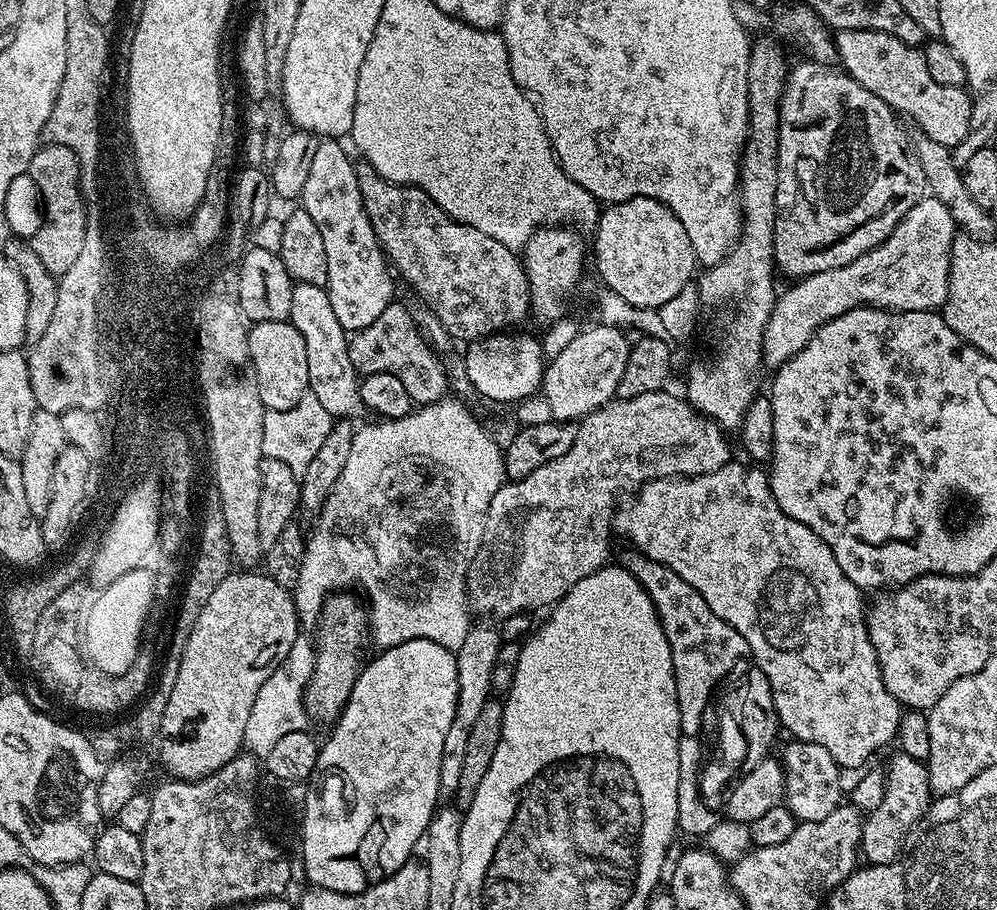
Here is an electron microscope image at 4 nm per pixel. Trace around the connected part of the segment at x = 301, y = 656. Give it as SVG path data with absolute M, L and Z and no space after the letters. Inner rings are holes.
M307 635L296 637L294 646L290 646L290 654L280 663L278 670L262 682L262 690L258 690L258 698L254 698L254 707L250 709L250 719L246 722L244 748L249 753L263 758L286 734L305 731L309 727L308 707L304 704L304 688L312 677L316 654L314 644Z

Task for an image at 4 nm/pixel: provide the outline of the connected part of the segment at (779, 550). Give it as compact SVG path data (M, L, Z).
M729 462L724 464L720 470L715 470L714 473L706 473L701 476L688 476L685 481L671 484L670 481L658 481L658 486L664 486L664 488L652 488L652 490L646 490L641 487L638 492L640 497L640 516L636 516L632 520L632 540L636 543L635 551L641 556L648 557L649 560L658 562L662 566L666 566L670 570L674 570L674 574L678 574L682 578L686 578L686 582L690 582L690 586L694 586L702 598L706 598L706 606L710 606L710 610L714 610L714 614L718 614L718 618L725 620L730 626L734 626L734 630L738 630L738 634L742 634L742 638L746 638L748 643L748 650L753 660L755 667L766 669L768 673L768 681L770 682L770 688L774 694L774 706L778 710L780 715L780 722L785 733L789 737L804 742L818 742L818 746L826 746L826 750L830 750L830 758L834 758L837 764L841 768L844 767L856 767L867 765L872 755L875 754L879 748L884 748L888 743L893 743L896 740L896 731L900 725L900 713L902 711L902 705L894 698L894 694L890 694L890 690L886 690L886 682L882 682L882 670L880 669L880 663L878 658L874 654L874 646L870 642L870 634L868 633L868 621L866 619L866 602L863 601L861 589L854 586L854 582L850 582L850 578L846 578L846 574L842 574L842 566L838 566L838 558L834 558L832 548L826 546L826 542L822 542L822 538L818 538L818 534L814 534L814 530L810 530L806 526L802 526L802 522L798 522L794 518L790 518L780 507L778 502L774 498L772 488L768 484L768 473L763 467L752 466L756 468L747 468L744 464L736 464L736 462Z

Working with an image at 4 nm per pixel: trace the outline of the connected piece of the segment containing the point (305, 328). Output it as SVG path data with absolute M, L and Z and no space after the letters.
M293 283L288 320L298 330L298 334L302 334L302 342L306 342L309 391L320 400L323 408L328 410L334 418L352 418L362 412L364 407L359 394L358 374L352 369L348 353L350 336L338 322L334 309L330 307L327 287L319 288L309 284Z

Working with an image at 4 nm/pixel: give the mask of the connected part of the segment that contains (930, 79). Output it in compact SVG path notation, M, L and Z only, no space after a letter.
M846 28L837 31L834 39L839 67L866 86L866 90L878 94L897 113L905 112L926 138L934 138L934 142L942 142L942 146L951 149L958 148L967 138L973 97L963 87L936 80L919 47L902 42L888 32L874 30Z

